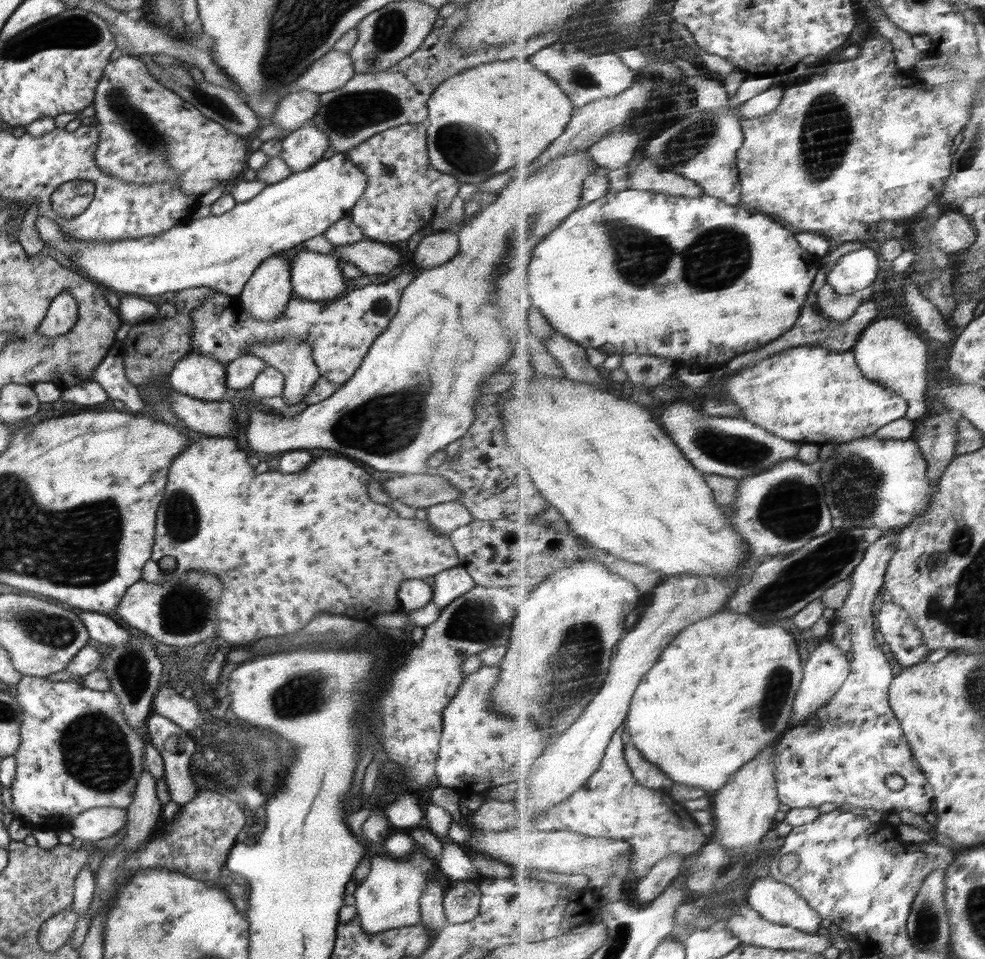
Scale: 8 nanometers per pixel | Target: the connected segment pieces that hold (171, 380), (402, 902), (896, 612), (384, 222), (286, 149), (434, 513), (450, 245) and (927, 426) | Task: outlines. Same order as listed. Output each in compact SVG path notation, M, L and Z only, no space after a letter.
M188 354L174 366L165 381L168 388L198 400L226 400L229 388L224 366L201 355Z
M370 852L371 868L366 879L357 884L355 891L352 891L356 898L357 918L360 920L362 930L368 936L380 934L390 929L421 924L419 914L419 901L427 880L436 870L436 863L427 858L423 852L414 852L414 856L408 862L398 862Z
M887 602L877 618L885 643L890 645L891 653L903 668L920 665L932 654L922 629L914 624L912 616L900 603Z
M423 123L401 124L376 133L347 151L347 158L366 174L366 189L348 214L352 222L362 230L365 238L385 244L409 240L412 234L419 232L432 218L442 216L450 210L450 203L458 195L461 182L450 174L436 170L430 164L426 148L426 129L427 124Z
M311 124L290 131L281 141L279 158L284 159L292 173L310 168L330 148L326 134Z
M459 501L432 505L426 509L426 512L429 524L447 536L454 529L466 526L473 519L469 510Z
M449 230L424 235L413 254L409 255L409 261L424 269L440 266L454 258L459 244L457 234Z
M949 412L926 416L919 420L914 439L920 443L926 460L930 462L930 482L939 486L944 473L958 456L957 422L950 418Z

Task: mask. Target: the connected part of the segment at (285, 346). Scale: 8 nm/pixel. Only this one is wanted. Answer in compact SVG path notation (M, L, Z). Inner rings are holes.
M288 338L274 344L256 344L247 355L265 360L284 378L282 400L288 406L301 403L321 378L311 358L312 346L304 342L290 342Z

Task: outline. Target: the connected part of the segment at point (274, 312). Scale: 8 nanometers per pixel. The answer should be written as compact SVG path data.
M276 253L256 267L239 294L238 303L254 319L276 320L292 296L290 278L290 260Z

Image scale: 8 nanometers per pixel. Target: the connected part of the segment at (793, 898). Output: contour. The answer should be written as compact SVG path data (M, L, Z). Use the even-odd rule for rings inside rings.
M760 878L748 890L751 908L770 922L790 925L808 933L817 933L824 916L790 884L774 878Z

